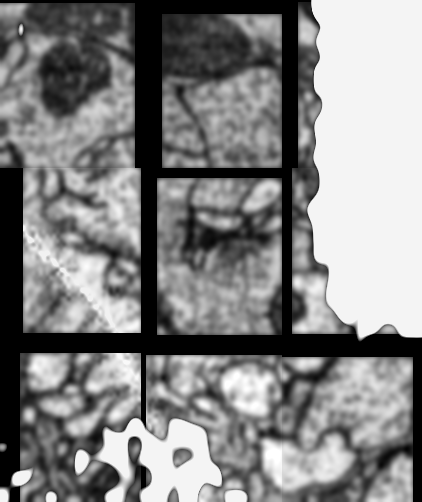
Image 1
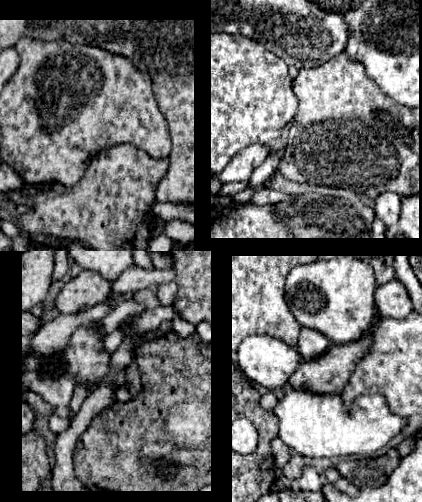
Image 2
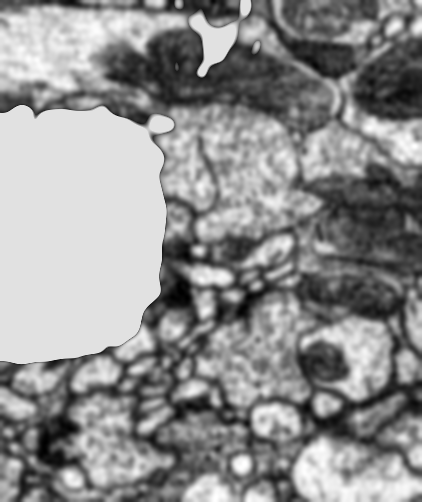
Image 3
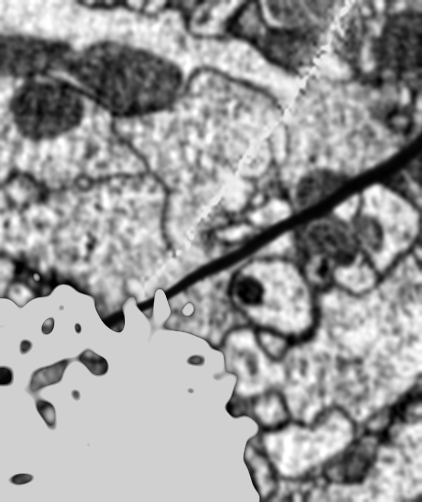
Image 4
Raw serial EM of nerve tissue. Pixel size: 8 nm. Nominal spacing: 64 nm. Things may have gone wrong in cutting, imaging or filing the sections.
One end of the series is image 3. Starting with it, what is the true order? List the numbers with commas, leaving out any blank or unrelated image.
3, 2, 1, 4

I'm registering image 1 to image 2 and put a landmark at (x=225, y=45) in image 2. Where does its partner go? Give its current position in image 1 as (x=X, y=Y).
(x=246, y=84)

